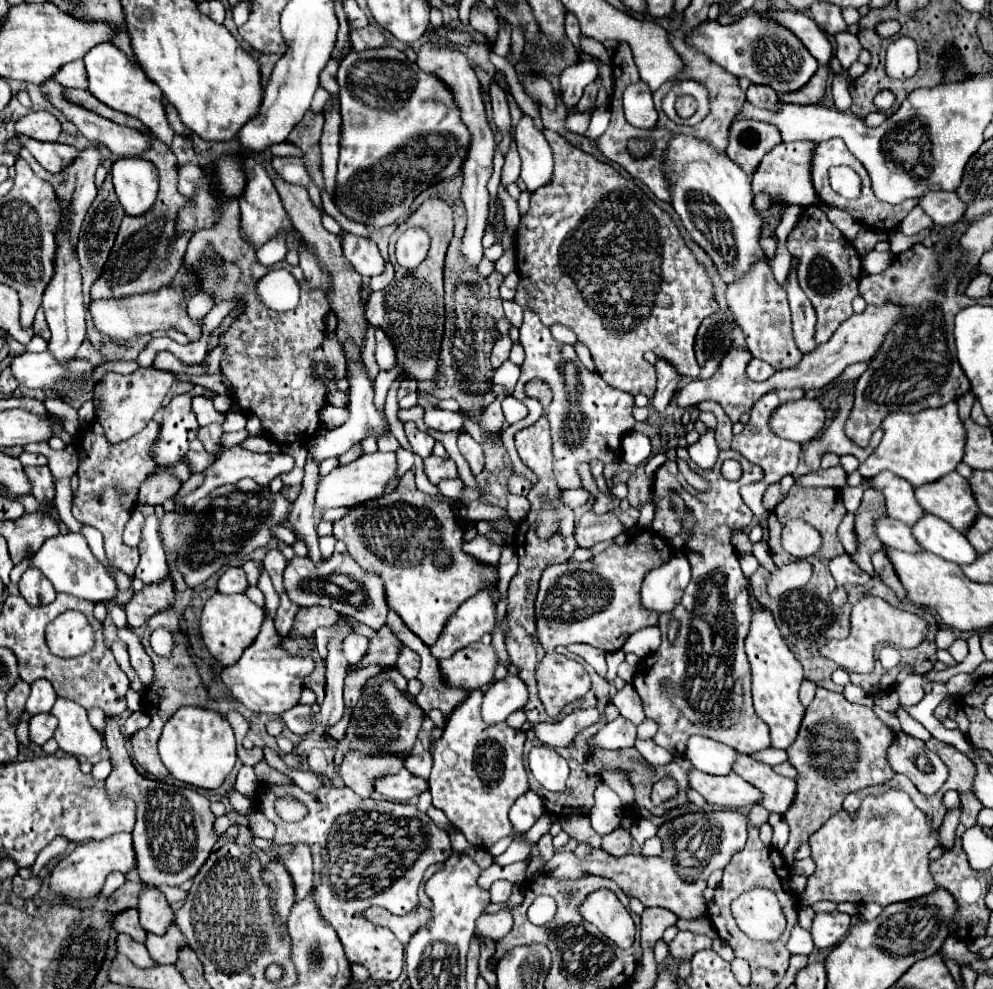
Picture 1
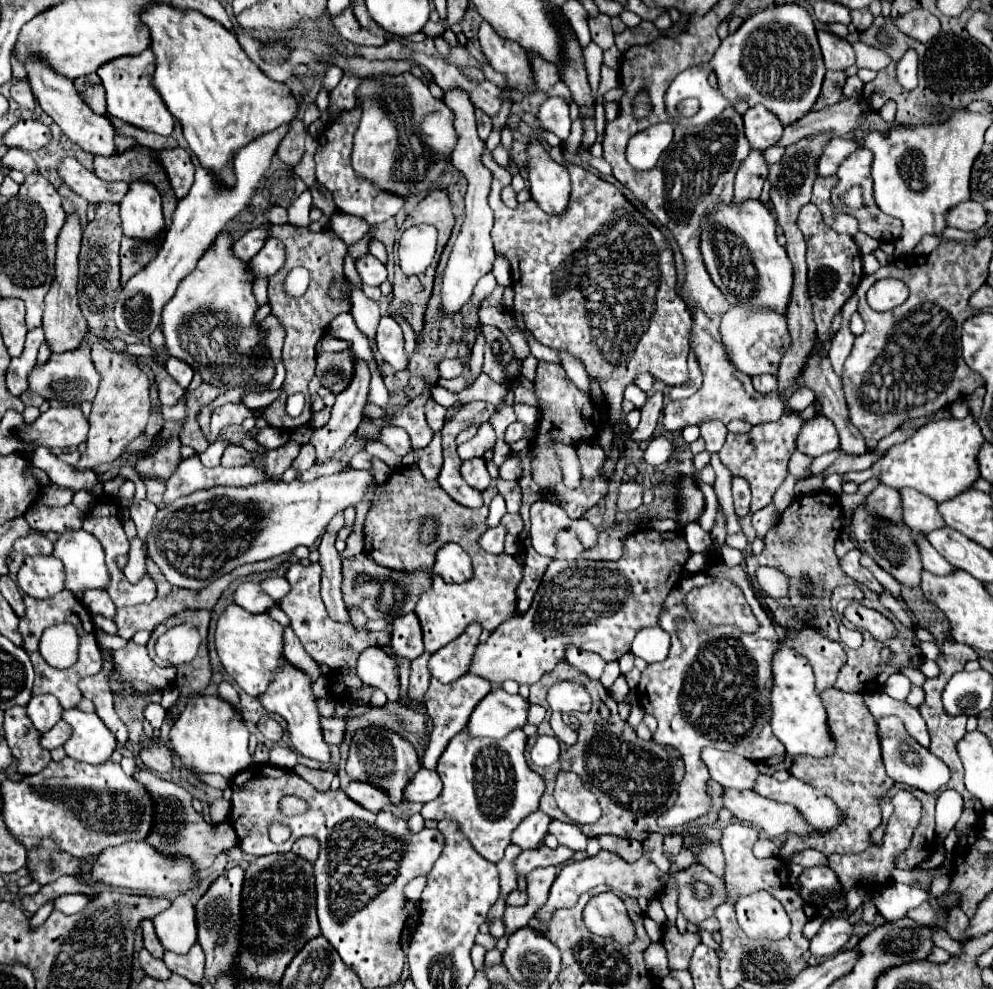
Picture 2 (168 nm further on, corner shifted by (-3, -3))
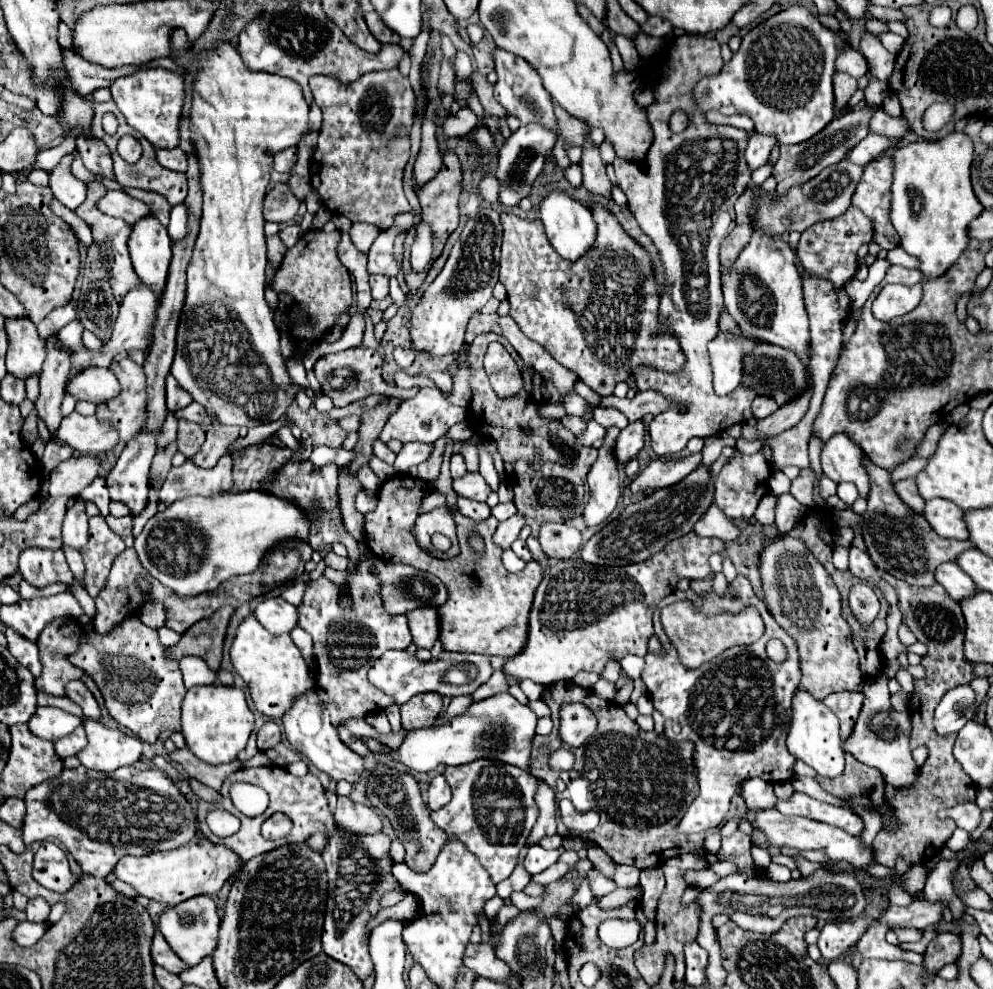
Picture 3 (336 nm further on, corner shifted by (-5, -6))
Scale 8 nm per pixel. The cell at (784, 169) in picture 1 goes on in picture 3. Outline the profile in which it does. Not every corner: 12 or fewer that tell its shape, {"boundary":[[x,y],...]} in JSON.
{"boundary":[[869,134],[843,160],[865,166],[895,146],[895,138]]}

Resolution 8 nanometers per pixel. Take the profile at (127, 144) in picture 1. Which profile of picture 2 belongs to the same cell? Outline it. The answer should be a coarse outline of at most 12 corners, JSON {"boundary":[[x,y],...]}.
{"boundary":[[27,59],[41,109],[81,149],[115,155],[115,129],[73,79]]}

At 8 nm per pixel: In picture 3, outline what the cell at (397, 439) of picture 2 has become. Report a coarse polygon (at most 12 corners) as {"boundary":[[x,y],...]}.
{"boundary":[[407,442],[393,468],[403,474],[427,460],[431,444]]}

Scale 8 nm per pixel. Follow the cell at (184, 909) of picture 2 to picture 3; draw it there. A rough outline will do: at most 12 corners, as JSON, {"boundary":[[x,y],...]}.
{"boundary":[[195,896],[161,914],[159,930],[189,966],[217,948],[217,906]]}

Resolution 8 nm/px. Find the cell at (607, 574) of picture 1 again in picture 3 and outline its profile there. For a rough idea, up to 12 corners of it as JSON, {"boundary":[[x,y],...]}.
{"boundary":[[685,534],[609,568],[553,564],[515,680],[553,684],[645,656],[653,610],[711,574],[717,538]]}

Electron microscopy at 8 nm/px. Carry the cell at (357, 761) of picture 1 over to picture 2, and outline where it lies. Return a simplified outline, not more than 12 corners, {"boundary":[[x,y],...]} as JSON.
{"boundary":[[351,781],[345,795],[371,813],[389,805],[387,793]]}

